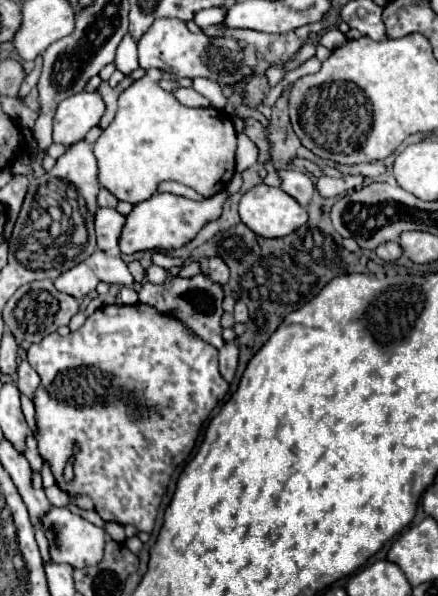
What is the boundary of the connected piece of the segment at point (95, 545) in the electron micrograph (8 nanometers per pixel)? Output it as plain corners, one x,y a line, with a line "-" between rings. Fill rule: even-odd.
53,506
45,516
41,516
41,530
45,538
49,540
49,554
51,560
57,564
67,564
71,568
85,568
85,566
97,566
103,558
103,546
105,546
105,530
91,524
79,514
73,514
67,506
57,508

